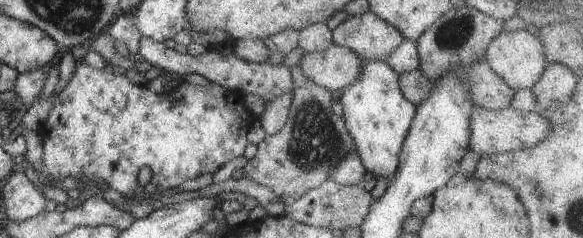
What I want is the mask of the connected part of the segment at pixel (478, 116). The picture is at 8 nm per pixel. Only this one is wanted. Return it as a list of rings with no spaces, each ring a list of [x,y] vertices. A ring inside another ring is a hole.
[[[478,105],[472,106],[470,128],[472,132],[470,132],[468,149],[480,155],[529,149],[552,134],[552,124],[550,120],[542,116],[542,112],[539,110],[530,110],[530,112],[528,112],[514,110],[514,108],[510,107],[500,109],[499,111],[492,111],[486,110]]]

